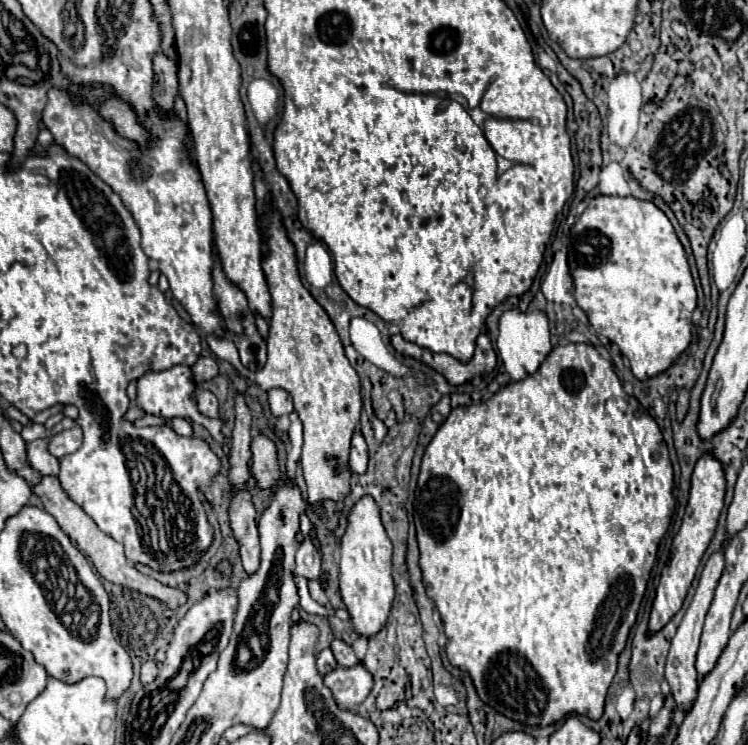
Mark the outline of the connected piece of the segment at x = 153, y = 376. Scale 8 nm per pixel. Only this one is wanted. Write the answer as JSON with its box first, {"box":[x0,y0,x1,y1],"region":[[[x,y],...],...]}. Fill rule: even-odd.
{"box":[137,365,223,437],"region":[[[175,365],[161,373],[147,373],[137,381],[137,405],[143,407],[147,413],[161,417],[189,417],[191,421],[205,425],[213,437],[223,437],[219,431],[221,423],[207,419],[197,411],[195,391],[197,391],[197,383],[193,379],[193,371],[187,365]]]}

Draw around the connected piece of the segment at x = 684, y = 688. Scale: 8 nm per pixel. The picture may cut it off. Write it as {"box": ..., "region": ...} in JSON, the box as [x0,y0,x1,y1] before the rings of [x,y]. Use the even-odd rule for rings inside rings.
{"box":[665,543,725,711],"region":[[[725,543],[719,551],[715,551],[709,561],[703,567],[701,579],[699,579],[699,587],[695,591],[695,597],[681,621],[681,625],[677,627],[677,635],[671,641],[671,649],[667,655],[667,667],[665,667],[665,679],[671,687],[671,693],[677,701],[677,709],[689,711],[689,707],[693,705],[695,697],[697,697],[697,671],[695,671],[695,653],[699,649],[699,637],[701,637],[701,629],[705,623],[705,615],[709,611],[709,603],[713,603],[713,591],[717,587],[717,579],[721,579],[721,571],[725,569]]]}

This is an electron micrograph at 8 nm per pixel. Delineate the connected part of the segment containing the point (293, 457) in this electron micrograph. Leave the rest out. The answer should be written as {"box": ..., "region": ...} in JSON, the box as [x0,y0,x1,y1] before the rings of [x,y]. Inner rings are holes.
{"box":[287,411,303,483],"region":[[[295,411],[289,415],[289,419],[291,419],[291,427],[289,427],[291,451],[289,451],[289,459],[287,459],[287,477],[289,477],[289,483],[293,483],[297,461],[299,461],[299,455],[301,455],[301,445],[303,445],[303,431],[301,431],[301,421],[297,419]]]}

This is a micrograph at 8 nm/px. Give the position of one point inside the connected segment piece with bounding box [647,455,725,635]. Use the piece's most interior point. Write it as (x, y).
(705, 503)

